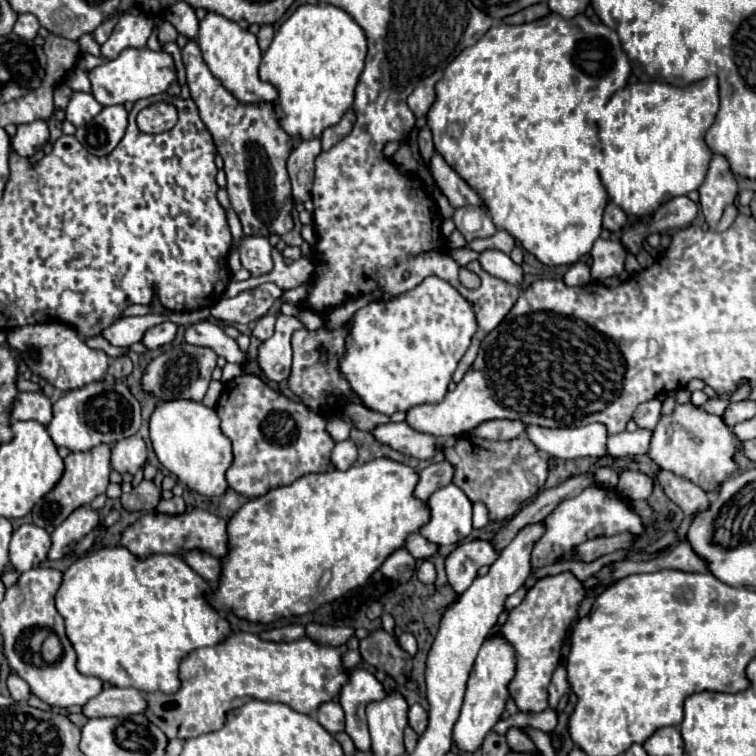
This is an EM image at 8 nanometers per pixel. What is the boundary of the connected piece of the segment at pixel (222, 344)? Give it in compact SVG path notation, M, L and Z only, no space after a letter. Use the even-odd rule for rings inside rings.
M201 321L191 325L185 331L185 341L189 345L199 345L199 347L209 347L217 355L225 357L229 363L245 365L249 361L247 353L239 349L237 341L231 339L215 321Z

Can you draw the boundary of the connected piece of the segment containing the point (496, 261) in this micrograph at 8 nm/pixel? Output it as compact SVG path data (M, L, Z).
M485 249L483 253L479 253L479 265L483 267L483 271L487 271L489 275L493 277L499 277L507 283L513 283L513 285L519 285L521 279L523 279L523 269L513 263L509 259L509 255L497 251L497 249Z

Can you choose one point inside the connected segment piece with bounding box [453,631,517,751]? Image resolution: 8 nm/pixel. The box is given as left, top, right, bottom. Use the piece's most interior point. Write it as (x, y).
(487, 691)

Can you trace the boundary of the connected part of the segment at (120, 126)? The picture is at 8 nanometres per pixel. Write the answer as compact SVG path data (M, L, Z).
M103 107L91 123L85 123L77 129L75 137L79 143L93 155L103 157L109 155L119 141L123 139L127 129L127 111L125 107Z

